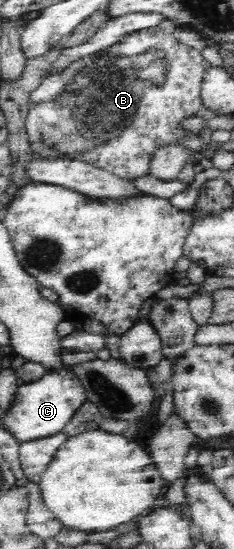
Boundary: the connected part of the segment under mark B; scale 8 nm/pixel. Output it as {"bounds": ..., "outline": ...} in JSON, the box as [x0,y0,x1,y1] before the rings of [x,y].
{"bounds":[25,26,206,180],"outline":[[[158,26],[145,28],[144,30],[133,32],[131,35],[123,36],[120,42],[114,44],[114,46],[77,60],[63,72],[58,72],[58,74],[48,76],[47,79],[42,80],[31,92],[25,120],[25,134],[28,137],[31,152],[40,153],[41,155],[49,157],[59,155],[80,159],[126,180],[136,179],[149,174],[152,152],[154,152],[158,146],[162,146],[162,144],[170,144],[170,142],[172,144],[181,144],[198,152],[198,150],[201,150],[203,144],[206,143],[205,135],[197,135],[196,133],[190,133],[182,129],[180,122],[182,122],[184,118],[194,116],[194,114],[202,108],[200,84],[206,72],[202,62],[204,62],[204,57],[202,57],[200,51],[194,49],[194,47],[184,45],[178,41],[172,33],[166,33]]]}

